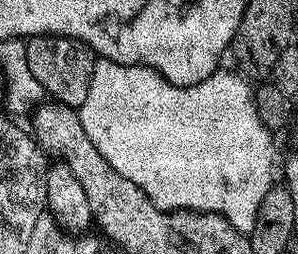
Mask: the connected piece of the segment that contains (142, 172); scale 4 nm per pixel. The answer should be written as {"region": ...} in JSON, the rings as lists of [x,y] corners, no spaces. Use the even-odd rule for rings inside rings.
{"region":[[[108,61],[101,65],[106,73],[106,138],[94,142],[100,156],[120,176],[128,176],[132,184],[141,186],[162,210],[204,210],[219,214],[248,236],[256,222],[260,200],[276,182],[272,132],[263,126],[256,112],[251,83],[237,73],[216,72],[195,86],[174,86],[150,66],[125,66]]]}

